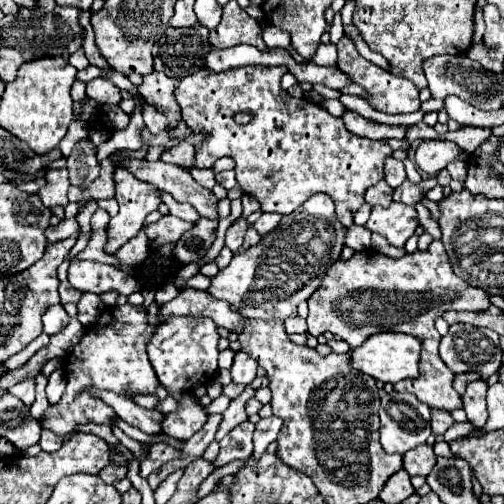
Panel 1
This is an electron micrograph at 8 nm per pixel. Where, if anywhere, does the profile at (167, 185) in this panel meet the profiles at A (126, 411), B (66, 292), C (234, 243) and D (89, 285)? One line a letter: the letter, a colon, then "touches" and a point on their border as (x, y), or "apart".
A: apart
B: apart
C: apart
D: apart

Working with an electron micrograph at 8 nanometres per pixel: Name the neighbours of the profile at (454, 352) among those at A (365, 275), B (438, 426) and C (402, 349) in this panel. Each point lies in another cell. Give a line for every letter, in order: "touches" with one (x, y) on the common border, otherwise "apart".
A: touches (442, 359)
B: apart
C: apart

